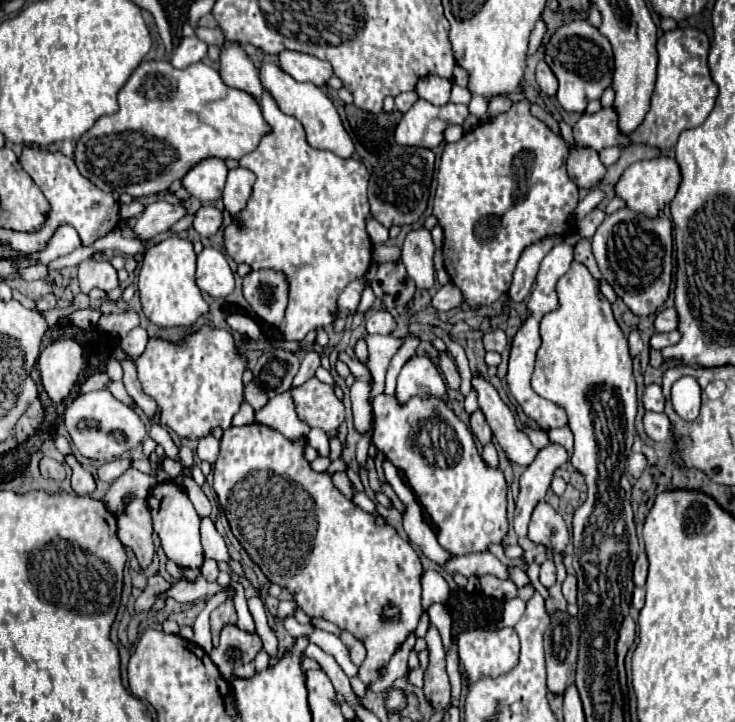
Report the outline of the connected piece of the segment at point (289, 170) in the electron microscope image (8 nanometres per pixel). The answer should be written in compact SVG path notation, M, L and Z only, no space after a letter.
M267 91L261 95L261 107L273 133L263 137L259 147L239 161L239 165L253 171L257 179L247 207L223 229L225 249L233 261L247 263L251 269L275 269L287 275L289 305L283 339L303 341L309 331L331 325L339 293L347 283L363 277L371 265L373 245L365 231L365 221L371 215L367 203L369 173L357 159L341 159L331 151L313 149L305 139L303 125L295 117L281 113Z

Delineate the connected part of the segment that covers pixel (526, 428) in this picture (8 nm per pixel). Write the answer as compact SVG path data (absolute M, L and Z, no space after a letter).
M525 424L522 428L523 432L529 437L529 440L538 450L546 447L550 440L548 438L547 432L541 429L532 429L529 425Z

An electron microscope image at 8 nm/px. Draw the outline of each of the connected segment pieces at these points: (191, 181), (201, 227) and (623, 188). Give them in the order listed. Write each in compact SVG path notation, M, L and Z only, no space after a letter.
M205 159L183 177L183 187L201 203L213 203L223 193L227 171L221 159Z
M203 205L193 219L193 229L201 235L201 237L211 237L219 231L223 223L223 215L219 209L215 209L213 205Z
M659 155L655 159L645 159L645 161L633 163L621 175L619 183L615 185L615 193L627 203L629 209L649 215L649 217L655 217L675 197L675 191L679 187L679 179L681 179L681 173L679 173L677 161L667 155Z

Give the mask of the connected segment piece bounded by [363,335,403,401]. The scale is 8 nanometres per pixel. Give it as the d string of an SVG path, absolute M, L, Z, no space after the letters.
M369 335L367 337L369 355L367 355L367 361L363 365L369 369L371 377L375 379L369 401L373 401L375 395L379 395L385 389L385 373L387 373L389 361L399 351L401 345L403 345L403 337L393 337L393 335L387 335L387 337Z

